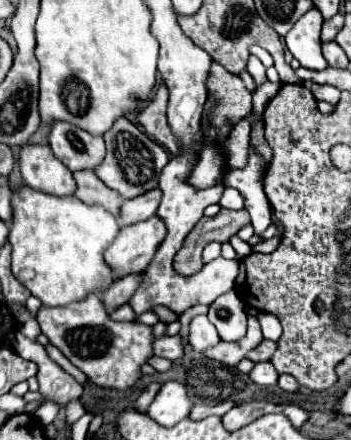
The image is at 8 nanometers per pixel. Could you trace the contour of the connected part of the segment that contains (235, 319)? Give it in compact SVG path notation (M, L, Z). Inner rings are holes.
M229 290L211 302L207 316L217 326L221 338L227 342L235 342L247 334L245 304L235 290Z

